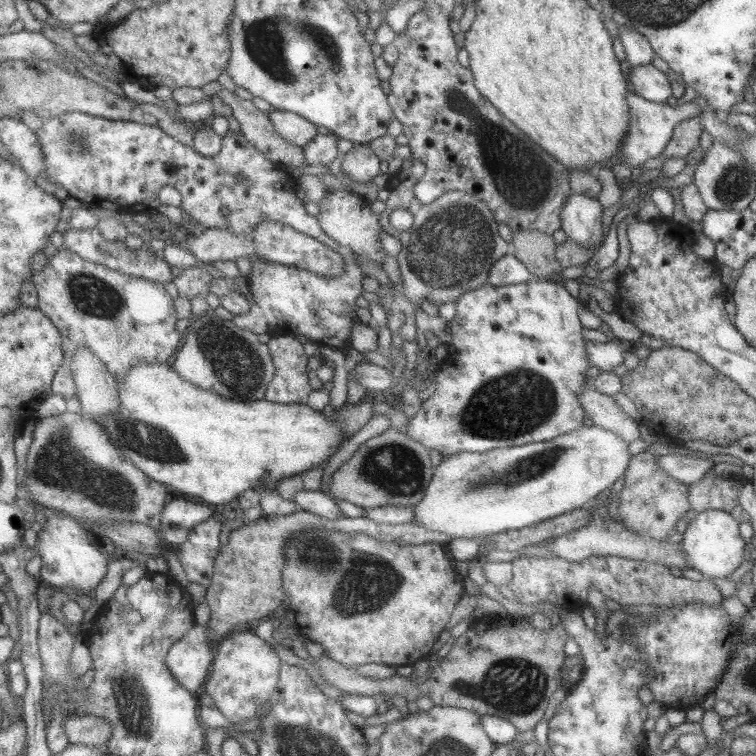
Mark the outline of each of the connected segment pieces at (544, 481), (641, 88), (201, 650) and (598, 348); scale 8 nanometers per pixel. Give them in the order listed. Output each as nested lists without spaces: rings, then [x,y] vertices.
[[[591,425],[548,441],[521,446],[499,446],[485,452],[457,452],[441,459],[421,500],[414,505],[411,522],[449,537],[475,540],[489,534],[520,529],[589,505],[605,488],[615,486],[632,457],[627,443],[614,432]]]
[[[651,64],[632,66],[627,74],[627,84],[637,96],[649,102],[665,103],[671,96],[666,74]]]
[[[197,625],[169,652],[166,664],[184,688],[200,695],[215,663],[214,651],[215,646],[207,642],[205,628]]]
[[[585,339],[585,350],[587,350],[587,360],[591,366],[595,366],[598,372],[609,372],[623,363],[623,356],[626,350],[631,349],[631,344],[619,340],[609,339],[606,342],[587,341]]]

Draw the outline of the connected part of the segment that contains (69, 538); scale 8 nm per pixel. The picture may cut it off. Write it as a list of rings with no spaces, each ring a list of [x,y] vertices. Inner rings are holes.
[[[54,511],[46,517],[45,524],[37,533],[37,550],[42,559],[38,577],[50,585],[73,595],[95,590],[107,576],[109,558],[89,540],[89,530],[79,519],[69,514]]]

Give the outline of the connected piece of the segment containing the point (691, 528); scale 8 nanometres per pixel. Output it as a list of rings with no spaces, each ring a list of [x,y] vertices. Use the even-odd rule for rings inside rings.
[[[704,510],[699,512],[685,527],[682,540],[677,544],[681,553],[685,553],[687,566],[698,570],[708,578],[727,578],[743,562],[745,542],[739,537],[738,522],[729,513],[722,510]]]

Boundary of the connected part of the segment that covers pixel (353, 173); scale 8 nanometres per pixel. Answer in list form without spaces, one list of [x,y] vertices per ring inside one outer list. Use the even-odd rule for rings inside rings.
[[[354,144],[344,156],[342,168],[352,182],[368,182],[381,175],[381,159],[370,145]]]

